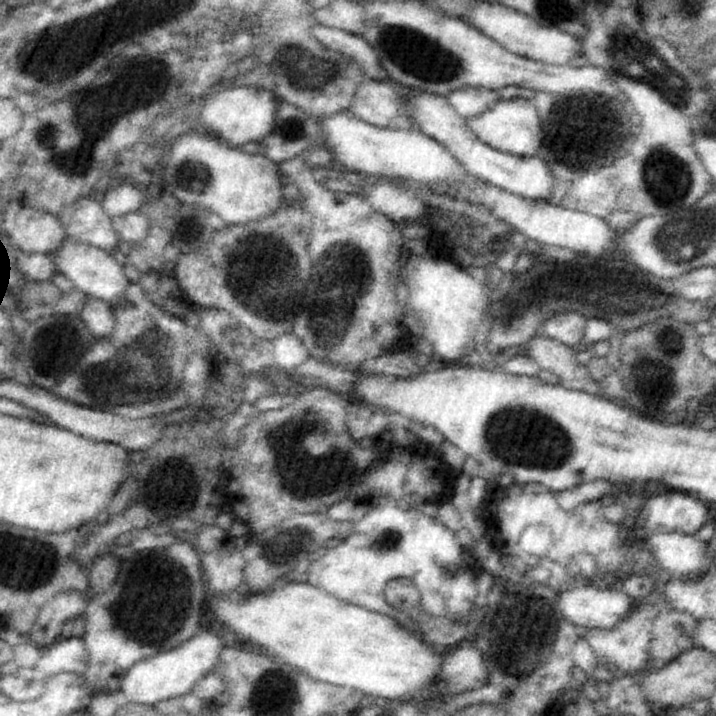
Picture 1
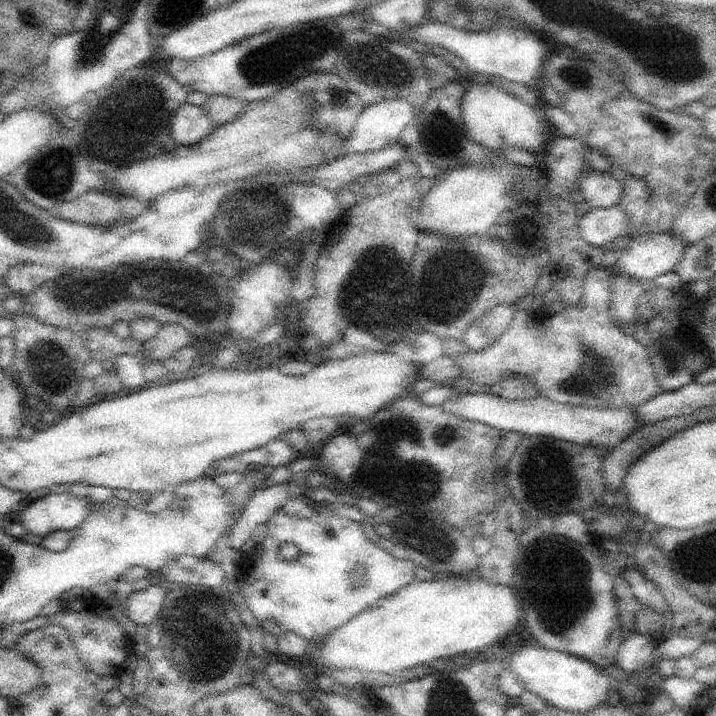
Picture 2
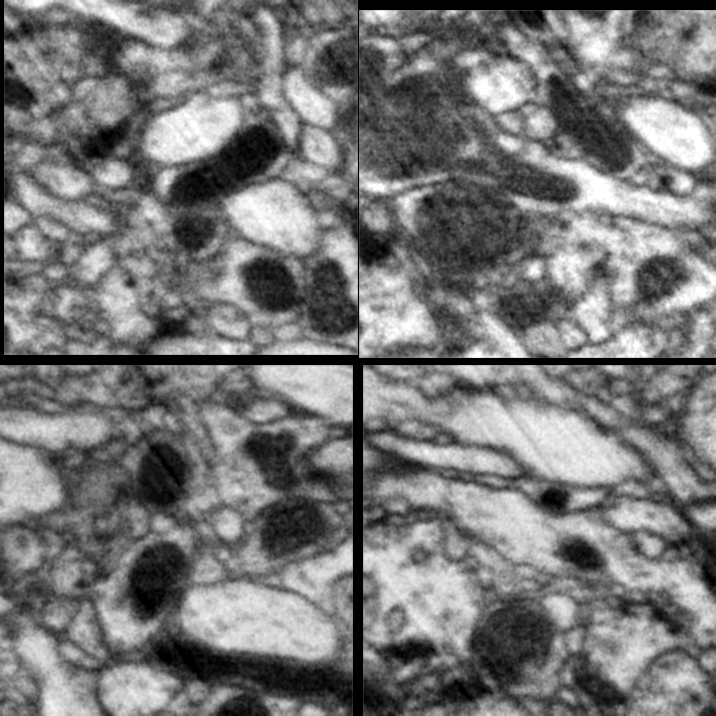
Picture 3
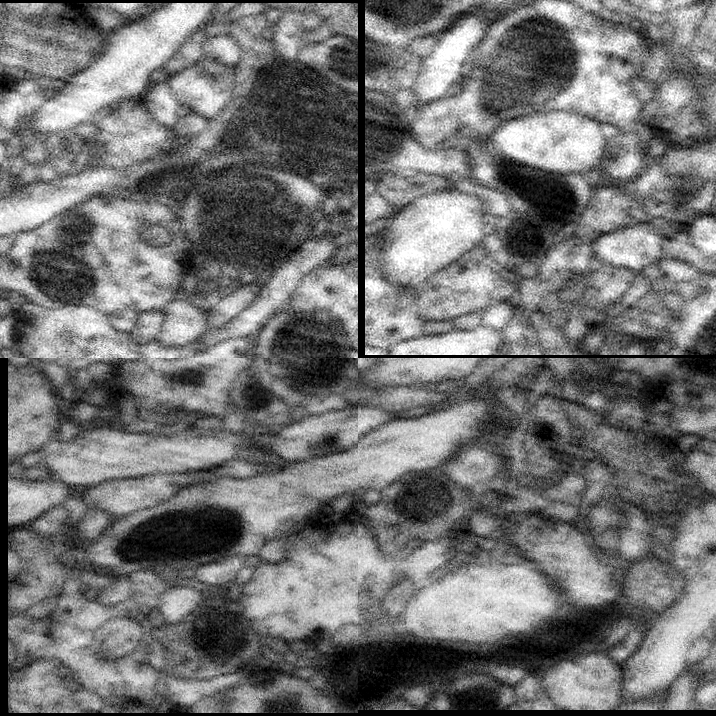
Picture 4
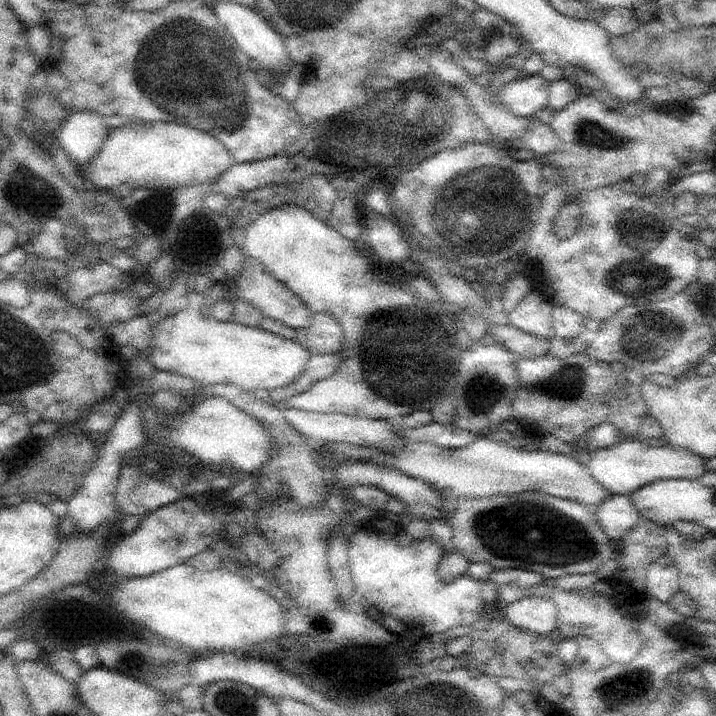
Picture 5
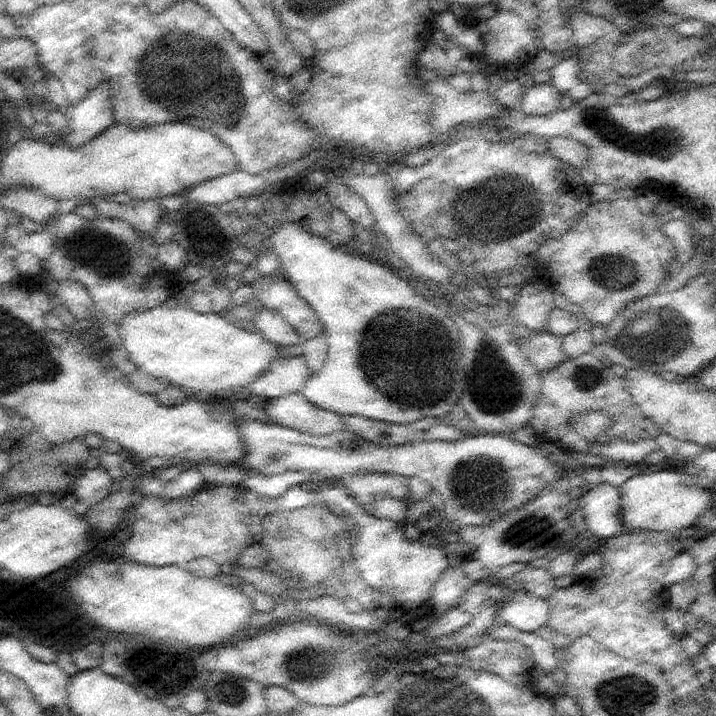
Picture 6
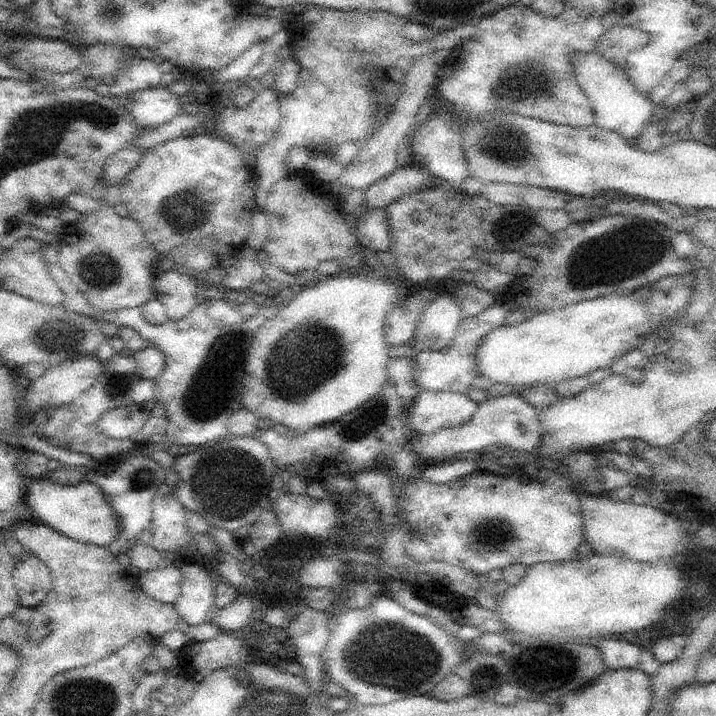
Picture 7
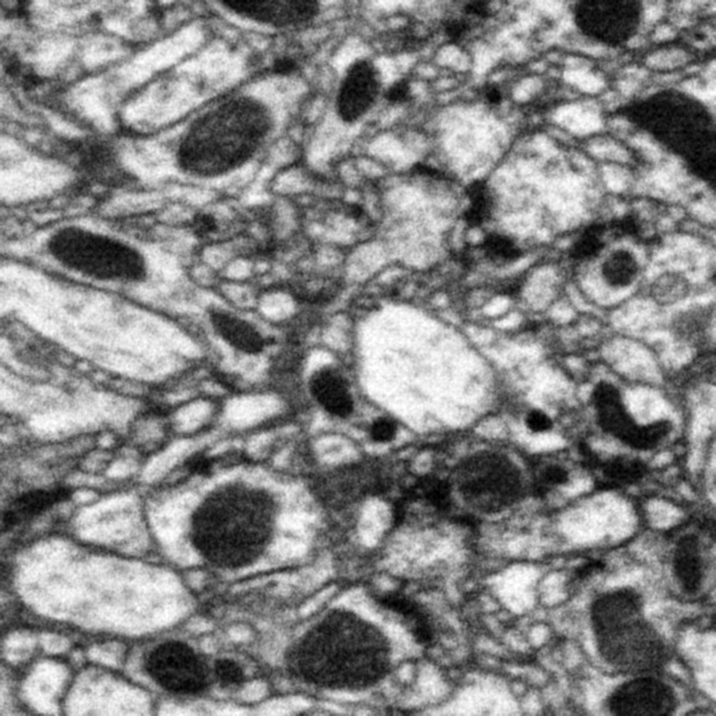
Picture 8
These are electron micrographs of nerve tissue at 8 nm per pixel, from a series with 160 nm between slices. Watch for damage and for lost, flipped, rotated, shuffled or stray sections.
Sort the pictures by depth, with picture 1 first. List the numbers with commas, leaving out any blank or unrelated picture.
1, 2, 3, 4, 5, 6, 7, 8

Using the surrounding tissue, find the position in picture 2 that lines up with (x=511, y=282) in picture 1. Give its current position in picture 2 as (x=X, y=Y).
(x=204, y=282)

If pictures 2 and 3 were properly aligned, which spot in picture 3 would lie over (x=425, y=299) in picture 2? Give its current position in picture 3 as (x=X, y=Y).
(x=293, y=296)

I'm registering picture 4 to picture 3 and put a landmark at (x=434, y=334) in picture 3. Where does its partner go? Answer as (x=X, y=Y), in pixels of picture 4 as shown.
(x=282, y=327)

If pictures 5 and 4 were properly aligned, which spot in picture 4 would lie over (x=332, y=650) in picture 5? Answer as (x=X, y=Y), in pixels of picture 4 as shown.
(x=383, y=644)

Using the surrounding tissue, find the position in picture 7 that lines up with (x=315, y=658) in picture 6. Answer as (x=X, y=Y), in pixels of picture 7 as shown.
(x=400, y=658)

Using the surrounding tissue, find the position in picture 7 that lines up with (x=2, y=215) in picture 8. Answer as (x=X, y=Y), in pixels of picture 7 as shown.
(x=713, y=215)

